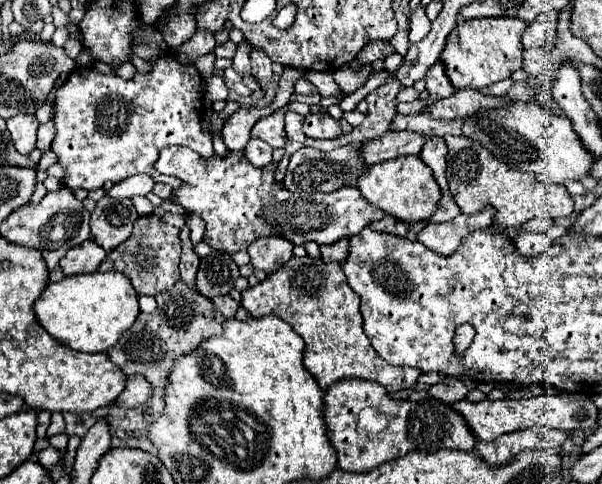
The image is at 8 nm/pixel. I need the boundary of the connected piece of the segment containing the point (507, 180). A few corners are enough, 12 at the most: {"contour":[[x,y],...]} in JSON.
{"contour":[[445,135],[449,189],[495,223],[573,213],[565,185],[539,183],[463,135]]}

